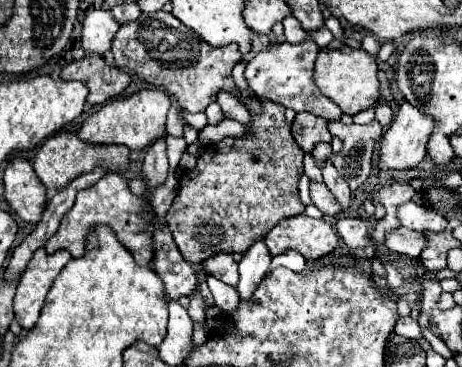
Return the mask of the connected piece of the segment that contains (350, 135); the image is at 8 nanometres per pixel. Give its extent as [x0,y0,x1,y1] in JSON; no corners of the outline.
[329,120,383,190]

